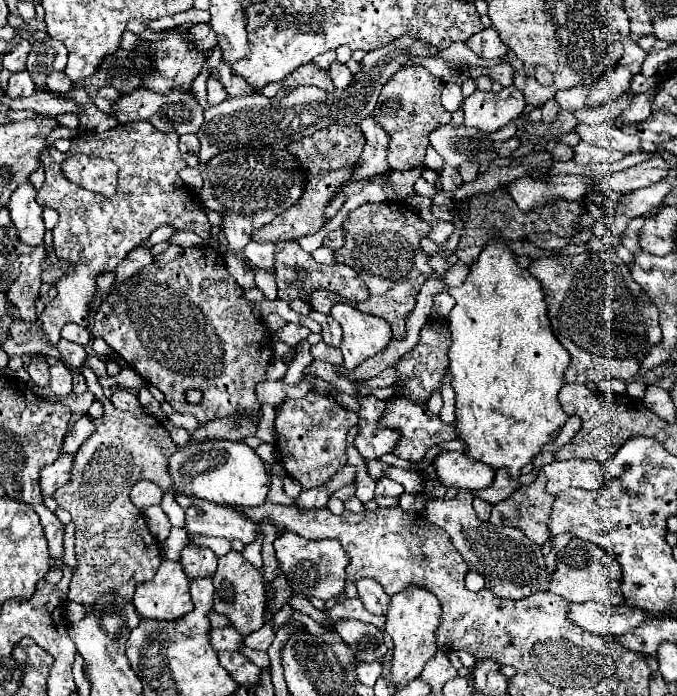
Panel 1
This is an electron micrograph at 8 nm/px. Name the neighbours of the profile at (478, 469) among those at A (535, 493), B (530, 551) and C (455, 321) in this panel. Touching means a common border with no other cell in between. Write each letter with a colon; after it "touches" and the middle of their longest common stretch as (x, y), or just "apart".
A: apart
B: touches (467, 488)
C: touches (479, 461)

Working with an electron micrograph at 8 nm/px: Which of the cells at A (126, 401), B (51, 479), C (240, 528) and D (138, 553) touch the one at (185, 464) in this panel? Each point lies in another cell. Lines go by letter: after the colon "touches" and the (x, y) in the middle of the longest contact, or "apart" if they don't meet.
A: apart
B: apart
C: touches (212, 501)
D: touches (168, 470)

